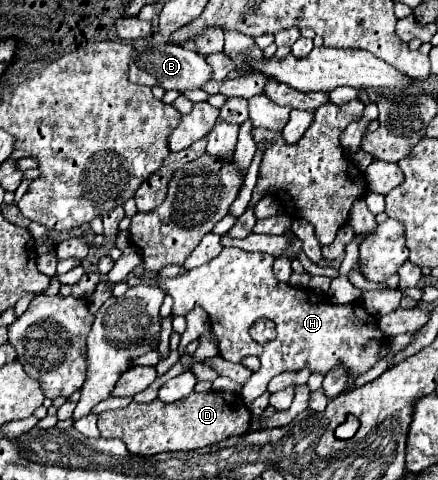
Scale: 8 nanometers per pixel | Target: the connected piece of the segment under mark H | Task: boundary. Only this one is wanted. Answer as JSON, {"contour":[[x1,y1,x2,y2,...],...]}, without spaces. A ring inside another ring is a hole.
{"contour":[[228,247,228,249,222,249,222,253,216,259,212,259,210,263,196,267,192,271,186,271,184,275,166,279,160,275,144,273,144,275,140,275,140,279,158,281,158,287,174,299,174,315,186,315,194,307,206,309,210,315,212,331,218,337,218,349,220,349,222,359,240,363,246,355,258,355,262,367,258,373,254,373,244,383,244,389,242,389,242,399,246,403,252,403,260,393,266,393,268,381,282,371,310,369,310,371,318,371,318,373,326,375,332,367,336,367,338,363,344,363,350,371,348,385,352,385,358,375,362,375,364,371,368,371,370,367,374,367,378,363,378,351,386,339,386,335,378,329,378,319,374,315,370,315,358,301,348,303,348,305,334,305,324,295,314,295,310,289,296,289,296,287,290,287,288,283,278,281,272,273,272,261,274,261,274,257,268,253,248,253,248,251,242,251,236,247],[262,317,272,319,276,323,276,331,278,331,276,339,270,343,264,343,264,345,256,343,248,335,248,329,254,325,254,321,262,319]]}

